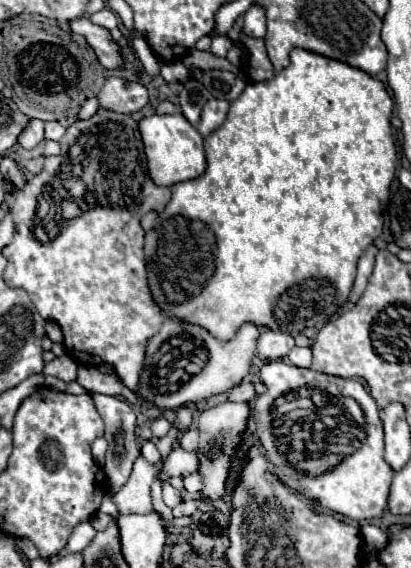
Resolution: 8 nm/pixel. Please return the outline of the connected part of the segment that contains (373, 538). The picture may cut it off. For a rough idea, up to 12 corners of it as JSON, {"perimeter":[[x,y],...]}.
{"perimeter":[[364,524],[362,536],[376,550],[386,548],[388,532]]}

